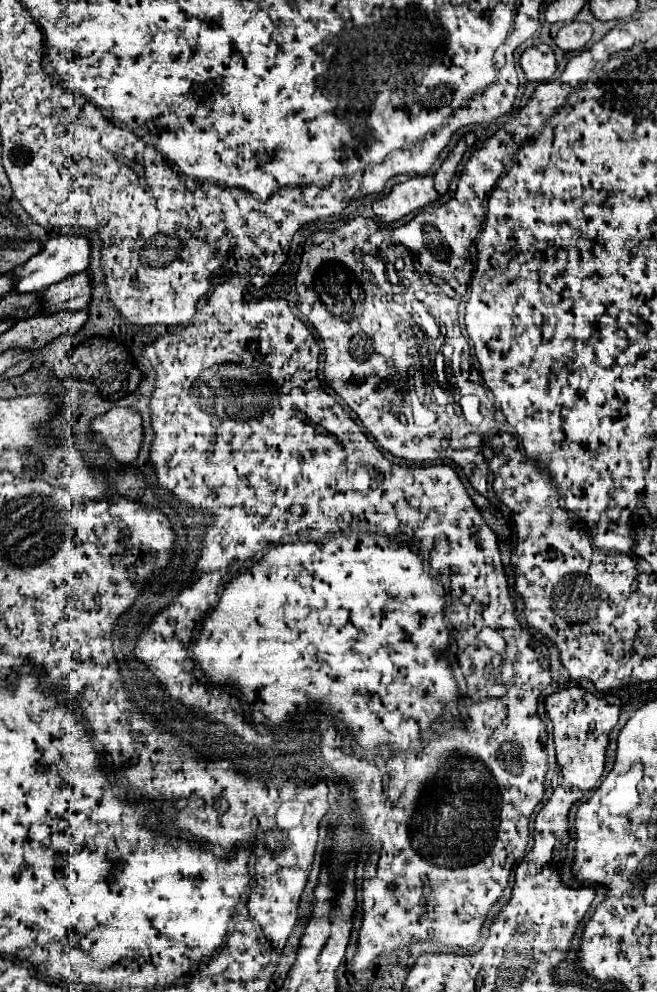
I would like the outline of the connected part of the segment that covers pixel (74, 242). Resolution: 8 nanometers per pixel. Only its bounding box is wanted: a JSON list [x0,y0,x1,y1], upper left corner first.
[13,235,91,293]

